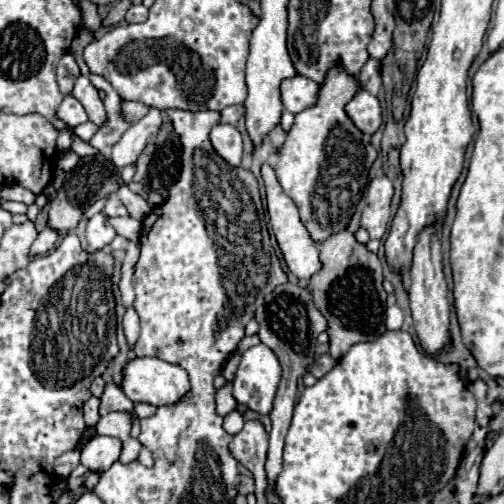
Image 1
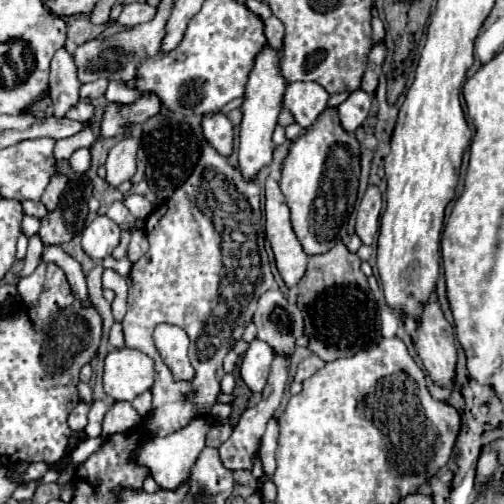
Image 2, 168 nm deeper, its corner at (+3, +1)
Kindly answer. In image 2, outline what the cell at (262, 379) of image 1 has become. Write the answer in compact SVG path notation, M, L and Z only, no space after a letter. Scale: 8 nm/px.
M253 339L241 363L241 377L253 393L263 391L271 369L271 361L273 361L273 349L265 341Z

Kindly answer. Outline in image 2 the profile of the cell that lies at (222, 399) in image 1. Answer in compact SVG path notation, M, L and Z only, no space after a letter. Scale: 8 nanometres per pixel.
M195 417L187 427L179 429L177 433L171 433L167 437L151 437L137 449L137 461L151 469L151 475L161 489L177 489L177 485L183 485L189 479L191 467L205 447L205 435L211 427L209 423L211 417Z

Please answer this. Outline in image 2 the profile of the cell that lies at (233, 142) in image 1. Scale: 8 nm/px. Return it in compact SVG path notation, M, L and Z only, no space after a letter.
M223 113L203 115L203 135L211 147L229 157L233 151L233 125Z

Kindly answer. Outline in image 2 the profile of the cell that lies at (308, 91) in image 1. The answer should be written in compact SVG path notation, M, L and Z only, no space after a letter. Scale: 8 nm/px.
M289 83L285 91L285 107L305 129L327 109L327 101L329 93L317 83Z

